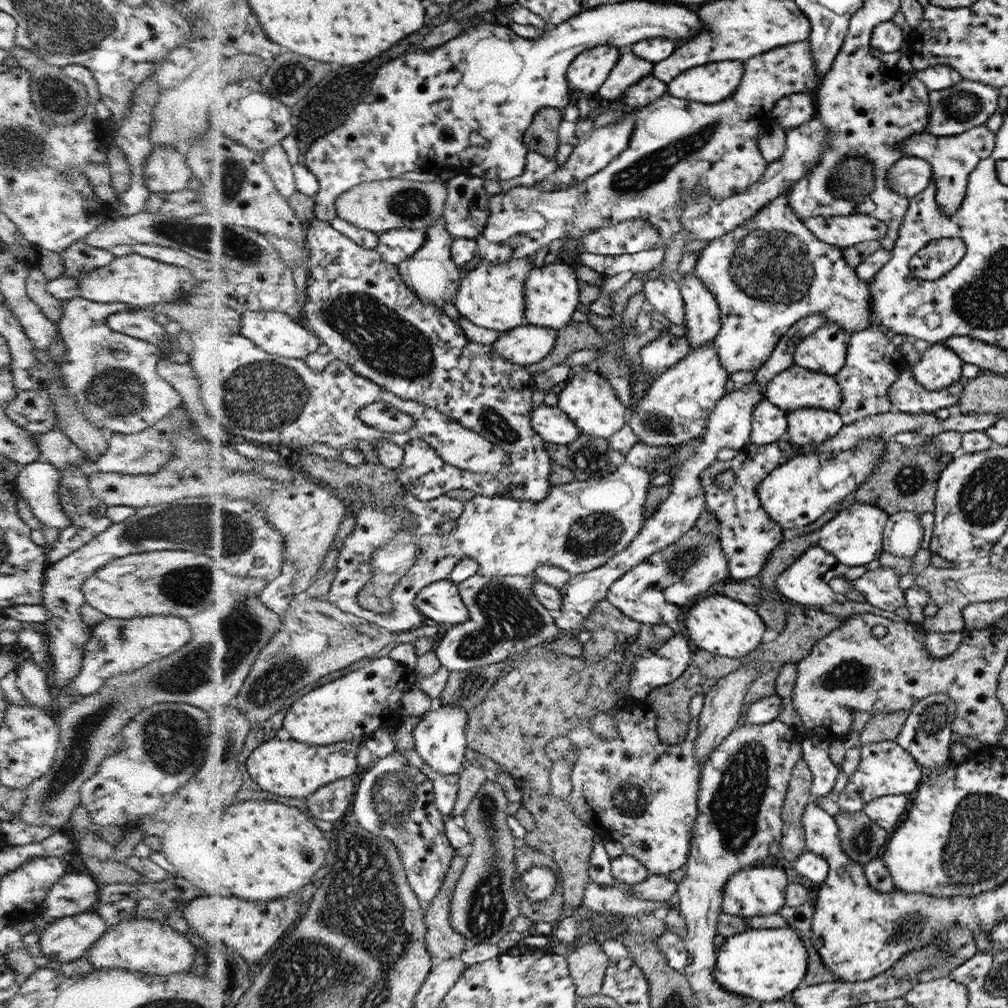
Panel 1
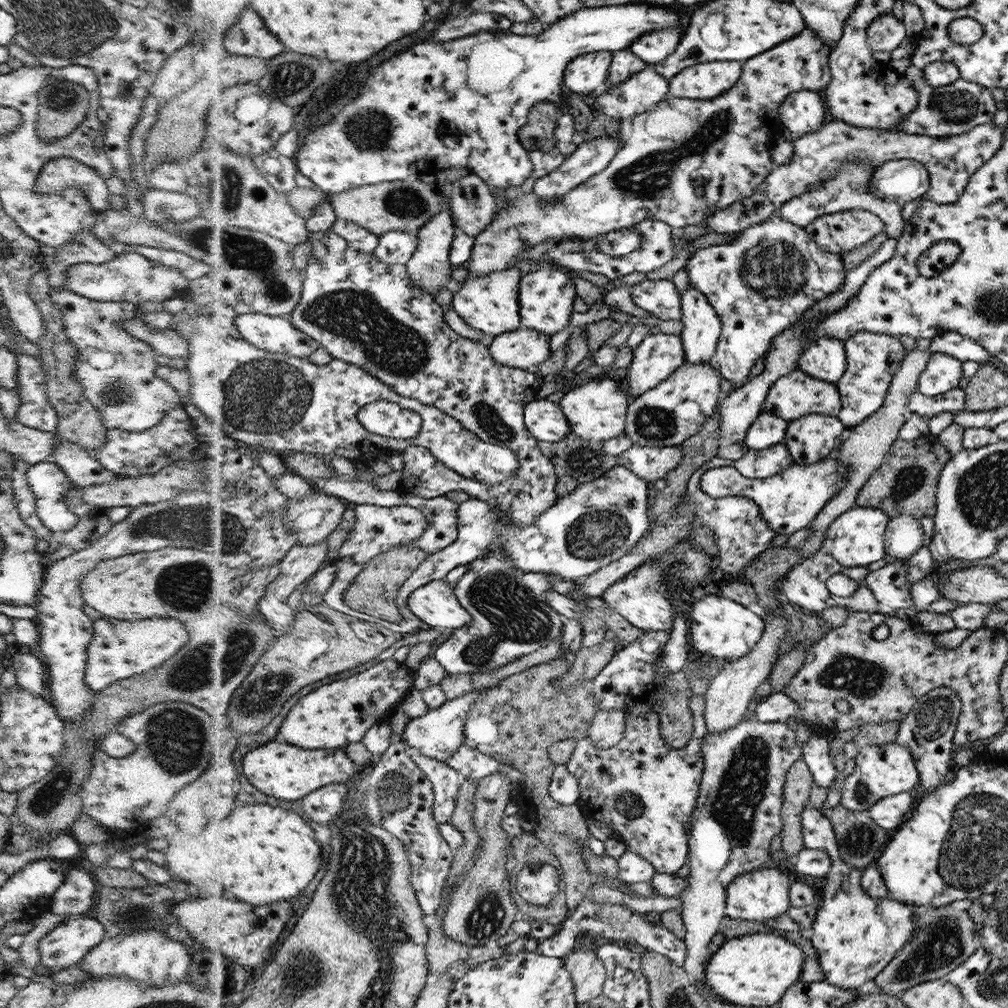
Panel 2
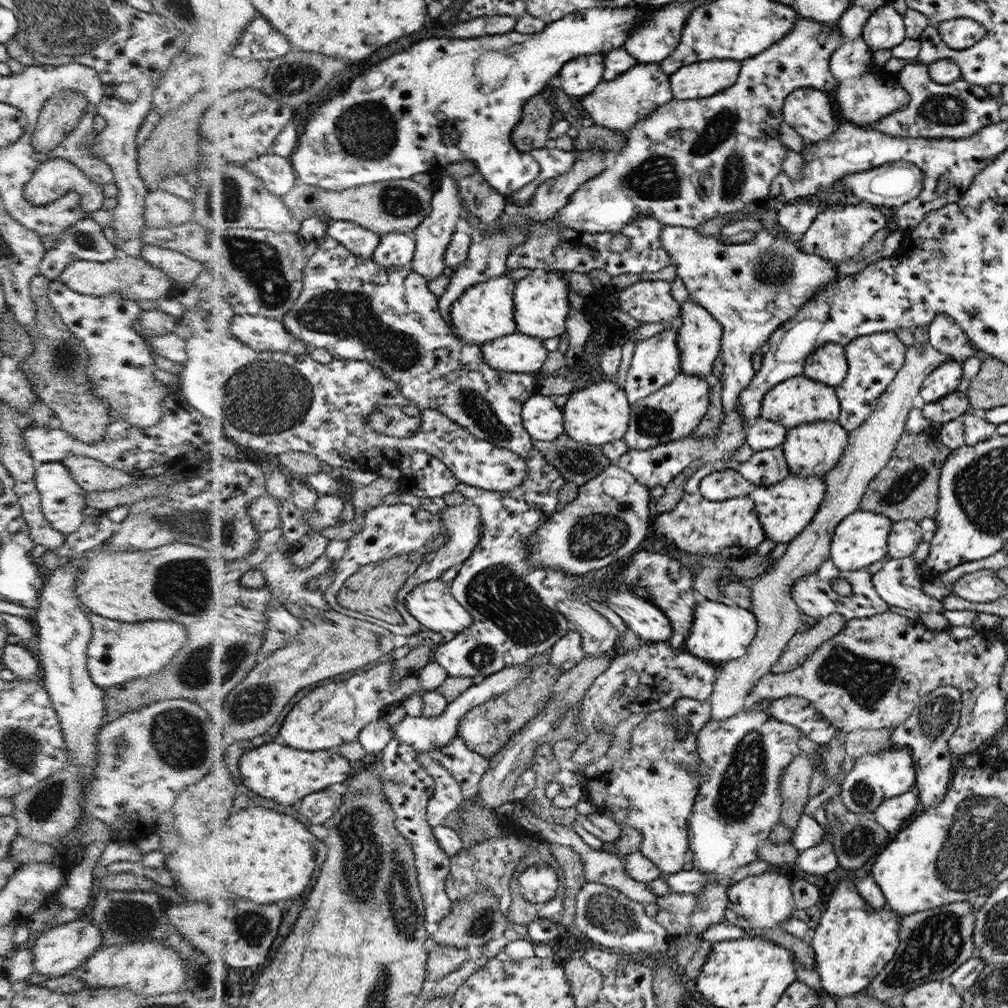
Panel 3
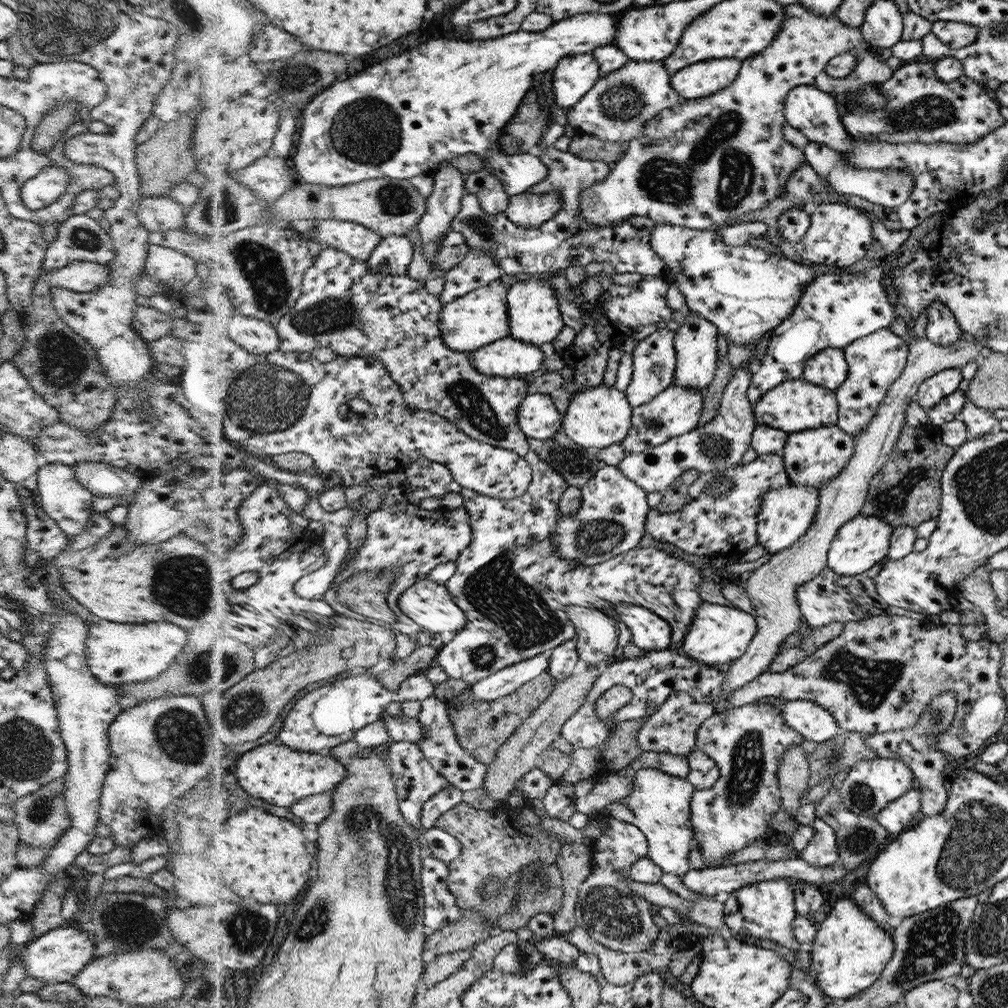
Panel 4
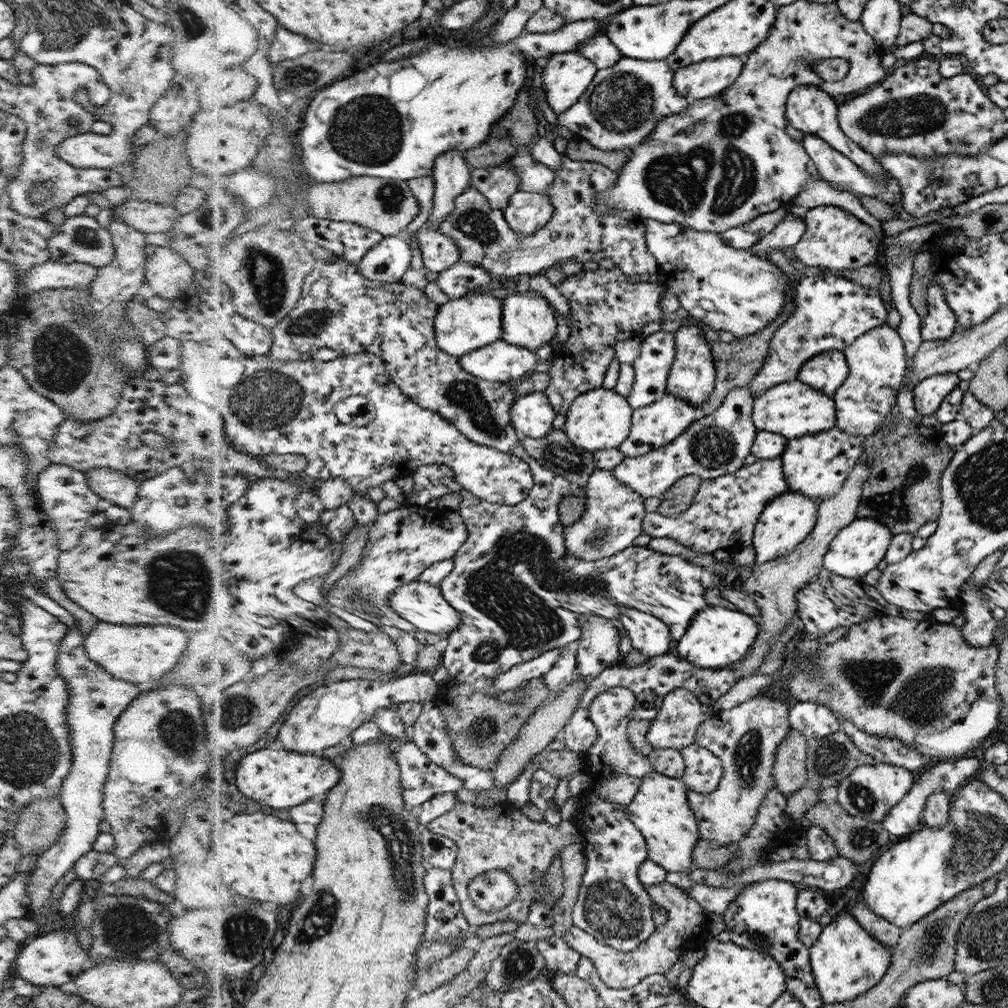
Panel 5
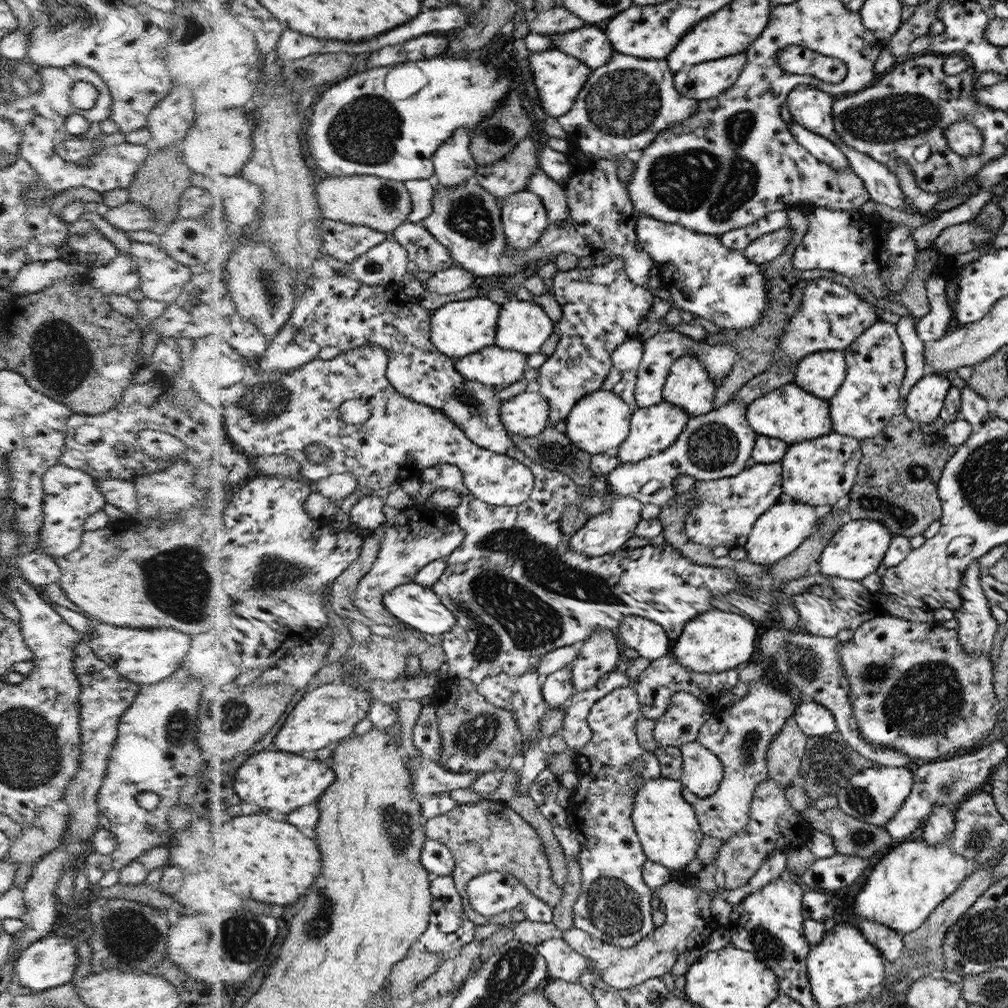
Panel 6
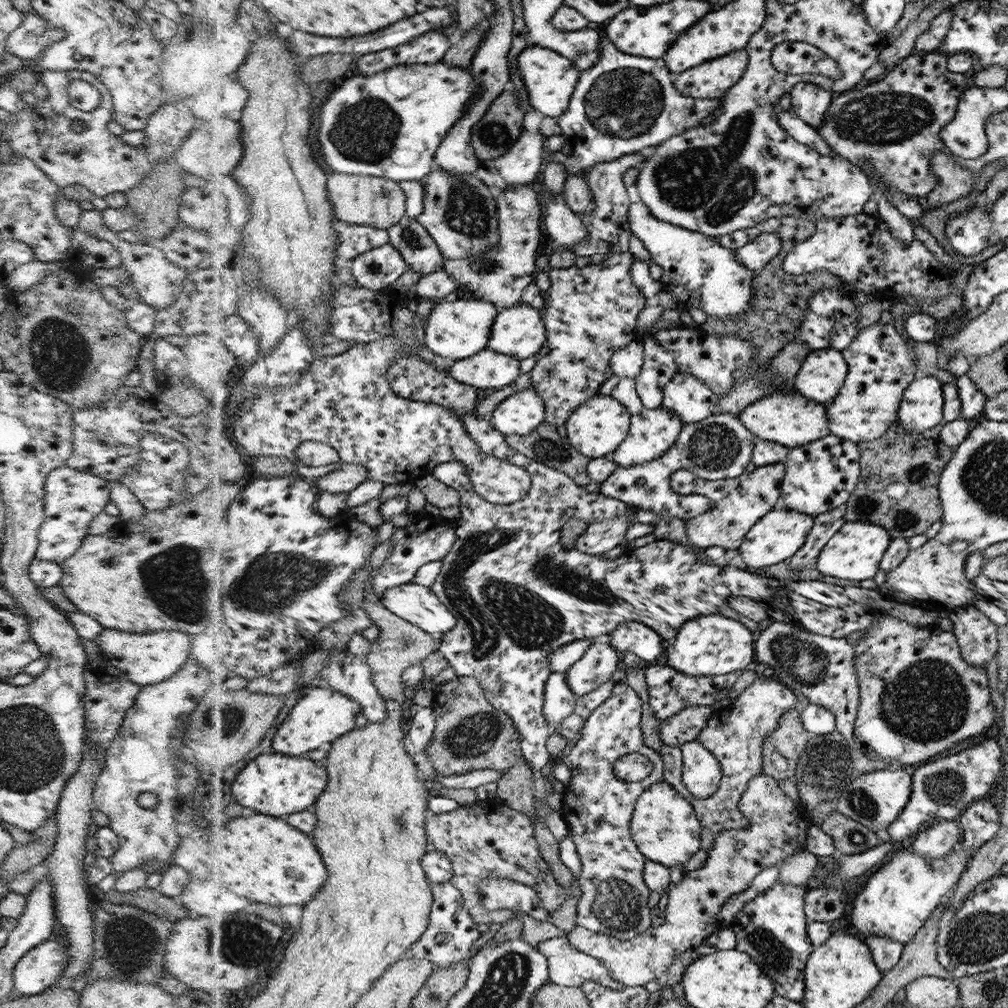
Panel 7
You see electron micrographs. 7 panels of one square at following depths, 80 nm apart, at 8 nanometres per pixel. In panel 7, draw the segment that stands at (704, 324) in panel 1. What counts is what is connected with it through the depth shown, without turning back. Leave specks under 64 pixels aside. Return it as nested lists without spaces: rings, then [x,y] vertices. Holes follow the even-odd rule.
[[[683,368],[664,386],[661,407],[679,415],[685,424],[694,424],[717,412],[720,399],[711,388]]]

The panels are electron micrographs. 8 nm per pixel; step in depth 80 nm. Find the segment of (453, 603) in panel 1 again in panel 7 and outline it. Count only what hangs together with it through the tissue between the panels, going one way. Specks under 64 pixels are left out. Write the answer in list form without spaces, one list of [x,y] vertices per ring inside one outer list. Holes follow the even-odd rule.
[[[411,583],[387,592],[382,599],[386,607],[434,636],[442,637],[459,626],[458,616],[432,587]]]

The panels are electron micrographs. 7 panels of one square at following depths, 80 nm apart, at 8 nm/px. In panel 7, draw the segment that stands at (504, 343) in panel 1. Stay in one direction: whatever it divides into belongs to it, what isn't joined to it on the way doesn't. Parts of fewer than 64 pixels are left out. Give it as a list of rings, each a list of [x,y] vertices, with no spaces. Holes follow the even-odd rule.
[[[485,348],[473,357],[458,361],[450,371],[460,382],[488,393],[512,385],[520,376],[519,366],[516,357]]]

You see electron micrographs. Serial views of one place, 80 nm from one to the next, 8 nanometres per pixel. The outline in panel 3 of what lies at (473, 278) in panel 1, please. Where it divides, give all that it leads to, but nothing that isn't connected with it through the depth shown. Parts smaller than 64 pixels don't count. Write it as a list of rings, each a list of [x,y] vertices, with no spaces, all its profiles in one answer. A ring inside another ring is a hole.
[[[502,275],[486,282],[479,282],[462,293],[462,296],[452,305],[453,321],[450,322],[450,325],[455,333],[463,339],[463,342],[483,346],[517,332],[514,301],[515,284],[512,279]]]

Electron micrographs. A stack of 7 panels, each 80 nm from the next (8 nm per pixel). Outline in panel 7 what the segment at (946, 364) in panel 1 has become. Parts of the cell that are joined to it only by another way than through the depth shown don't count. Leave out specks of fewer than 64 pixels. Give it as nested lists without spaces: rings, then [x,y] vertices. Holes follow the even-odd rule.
[[[934,376],[914,380],[899,406],[897,420],[907,432],[922,433],[943,420],[944,386]]]

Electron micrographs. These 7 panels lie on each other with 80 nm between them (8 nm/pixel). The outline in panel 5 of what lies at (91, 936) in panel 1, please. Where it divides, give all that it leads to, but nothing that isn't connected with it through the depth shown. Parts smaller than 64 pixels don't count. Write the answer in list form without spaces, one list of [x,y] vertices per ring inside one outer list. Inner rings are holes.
[[[55,926],[52,930],[43,931],[31,938],[20,947],[18,956],[15,958],[15,974],[34,986],[60,986],[65,982],[75,980],[90,962],[89,953],[80,947],[76,933],[59,930]]]

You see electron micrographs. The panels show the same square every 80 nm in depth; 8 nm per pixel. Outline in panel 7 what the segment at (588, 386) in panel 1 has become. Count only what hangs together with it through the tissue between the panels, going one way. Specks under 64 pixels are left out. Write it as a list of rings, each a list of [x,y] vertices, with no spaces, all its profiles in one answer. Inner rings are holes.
[[[598,394],[577,406],[574,413],[568,417],[565,425],[571,443],[580,451],[580,454],[588,458],[607,457],[615,452],[630,432],[631,413],[619,399],[611,395]]]

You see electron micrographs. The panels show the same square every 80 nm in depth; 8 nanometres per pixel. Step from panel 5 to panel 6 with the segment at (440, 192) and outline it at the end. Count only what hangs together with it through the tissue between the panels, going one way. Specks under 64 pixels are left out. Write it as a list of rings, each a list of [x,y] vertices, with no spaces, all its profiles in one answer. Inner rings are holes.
[[[460,128],[456,136],[436,154],[435,180],[447,187],[457,187],[466,179],[472,179],[478,163],[471,154],[469,130]]]

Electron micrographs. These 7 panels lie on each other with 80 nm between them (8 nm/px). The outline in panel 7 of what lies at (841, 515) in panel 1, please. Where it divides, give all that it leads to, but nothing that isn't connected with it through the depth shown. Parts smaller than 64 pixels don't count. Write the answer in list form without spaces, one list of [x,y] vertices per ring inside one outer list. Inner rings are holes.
[[[846,522],[824,545],[822,553],[815,562],[816,570],[823,575],[842,580],[859,582],[874,579],[891,541],[891,535],[885,527],[868,522]]]

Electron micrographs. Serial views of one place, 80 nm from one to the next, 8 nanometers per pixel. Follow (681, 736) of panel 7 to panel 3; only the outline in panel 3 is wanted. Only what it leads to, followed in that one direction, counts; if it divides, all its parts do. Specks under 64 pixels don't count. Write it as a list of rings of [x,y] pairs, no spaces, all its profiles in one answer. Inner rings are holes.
[[[680,700],[677,706],[678,711],[671,713],[670,710],[662,709],[649,713],[642,722],[639,722],[632,731],[629,752],[625,758],[608,758],[606,754],[591,765],[582,767],[580,774],[580,784],[582,784],[584,795],[596,801],[596,812],[610,815],[620,828],[622,825],[628,825],[639,830],[643,835],[640,853],[651,860],[663,875],[676,874],[682,871],[682,866],[686,864],[686,854],[691,847],[691,844],[688,844],[690,818],[700,784],[698,768],[701,759],[698,751],[698,734],[703,726],[712,719],[711,704],[708,700]],[[678,714],[685,715],[691,722],[692,733],[687,734],[685,739],[680,739],[677,735],[675,724]],[[682,762],[690,764],[692,769],[688,771],[681,769],[679,764]]]

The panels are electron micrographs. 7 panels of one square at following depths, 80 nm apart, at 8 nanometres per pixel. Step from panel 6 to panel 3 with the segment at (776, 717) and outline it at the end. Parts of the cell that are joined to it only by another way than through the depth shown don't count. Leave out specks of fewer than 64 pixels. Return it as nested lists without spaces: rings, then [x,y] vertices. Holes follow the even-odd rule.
[[[740,710],[734,716],[724,720],[711,719],[698,734],[699,758],[708,766],[704,781],[699,784],[699,792],[695,798],[694,810],[690,818],[690,840],[693,852],[694,869],[700,872],[719,876],[718,884],[709,884],[696,892],[699,908],[691,916],[692,930],[696,934],[704,932],[710,924],[720,922],[727,908],[727,890],[732,886],[731,878],[738,870],[758,861],[758,847],[765,844],[770,830],[782,819],[782,776],[796,755],[802,754],[798,749],[798,740],[802,736],[799,727],[772,719],[764,710]]]

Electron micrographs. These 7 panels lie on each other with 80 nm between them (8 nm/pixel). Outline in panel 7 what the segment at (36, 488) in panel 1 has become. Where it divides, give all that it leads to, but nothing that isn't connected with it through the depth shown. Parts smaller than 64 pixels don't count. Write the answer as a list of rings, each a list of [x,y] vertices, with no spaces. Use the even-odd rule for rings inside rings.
[[[67,464],[48,474],[44,483],[44,518],[38,531],[35,558],[62,565],[80,548],[90,522],[110,502],[111,484],[99,476],[70,468]]]

